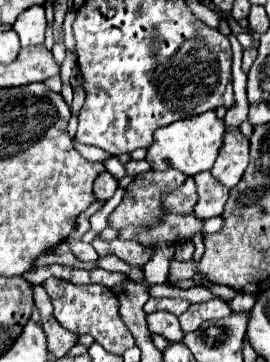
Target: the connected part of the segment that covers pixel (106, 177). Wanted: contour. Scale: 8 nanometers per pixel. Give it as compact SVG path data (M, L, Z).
M110 171L100 173L96 177L96 181L94 181L94 195L100 201L108 201L114 195L116 189L118 189L118 181L116 181L116 177Z

